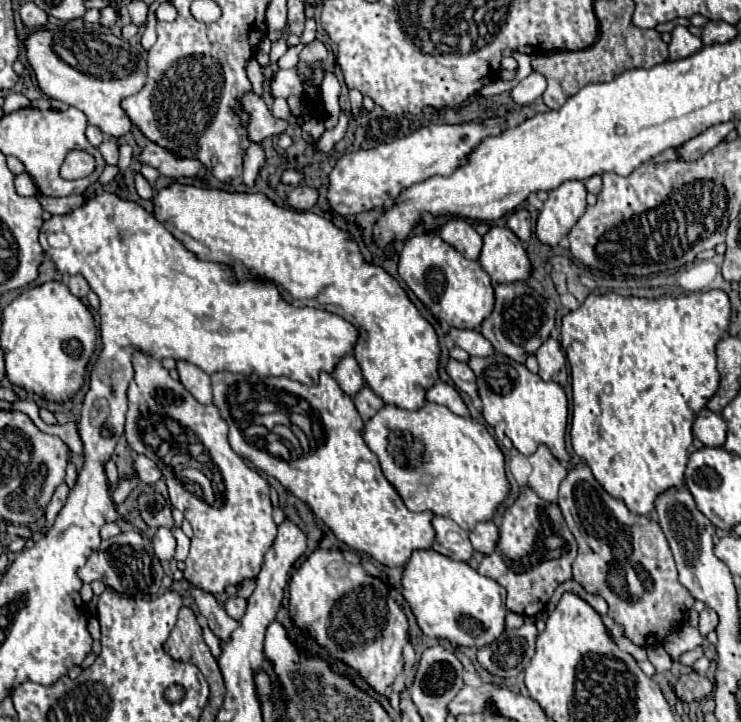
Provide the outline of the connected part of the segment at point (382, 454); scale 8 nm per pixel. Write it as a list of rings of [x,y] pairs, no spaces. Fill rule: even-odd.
[[[426,402],[416,412],[384,406],[364,424],[364,440],[380,458],[384,476],[394,484],[412,512],[430,510],[436,516],[452,518],[466,532],[474,530],[478,522],[490,520],[510,494],[510,482],[504,472],[504,454],[486,426],[472,418],[458,416],[446,406]],[[392,432],[406,432],[422,444],[424,456],[416,468],[396,464],[394,456],[388,452],[388,436]]]

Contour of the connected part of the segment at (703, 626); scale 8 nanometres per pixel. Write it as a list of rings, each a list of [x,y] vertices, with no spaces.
[[[705,608],[699,613],[699,632],[703,637],[706,637],[708,633],[713,631],[718,625],[718,616],[715,611]]]

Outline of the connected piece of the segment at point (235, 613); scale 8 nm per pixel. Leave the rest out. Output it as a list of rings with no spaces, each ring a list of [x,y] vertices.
[[[238,596],[228,598],[226,604],[224,604],[224,610],[226,610],[226,614],[230,618],[236,618],[238,620],[238,616],[242,616],[242,612],[246,610],[246,600],[244,598],[238,598]]]

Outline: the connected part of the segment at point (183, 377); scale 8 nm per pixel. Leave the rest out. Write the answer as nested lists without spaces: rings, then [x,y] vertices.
[[[176,360],[176,370],[180,374],[180,382],[184,384],[184,388],[202,404],[210,404],[212,402],[212,384],[210,384],[210,376],[206,372],[202,372],[198,366],[184,362],[184,360]]]

